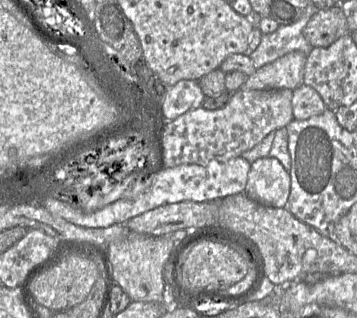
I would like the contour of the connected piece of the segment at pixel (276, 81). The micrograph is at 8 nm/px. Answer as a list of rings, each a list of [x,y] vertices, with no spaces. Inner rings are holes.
[[[290,52],[274,62],[264,65],[249,76],[241,89],[294,90],[303,84],[307,56],[303,52]]]

